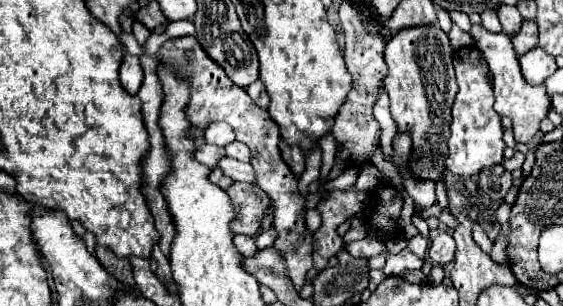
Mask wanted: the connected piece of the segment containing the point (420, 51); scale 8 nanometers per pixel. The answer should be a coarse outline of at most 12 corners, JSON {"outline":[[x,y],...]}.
{"outline":[[439,27],[385,45],[383,81],[409,171],[445,173],[453,49]]}

